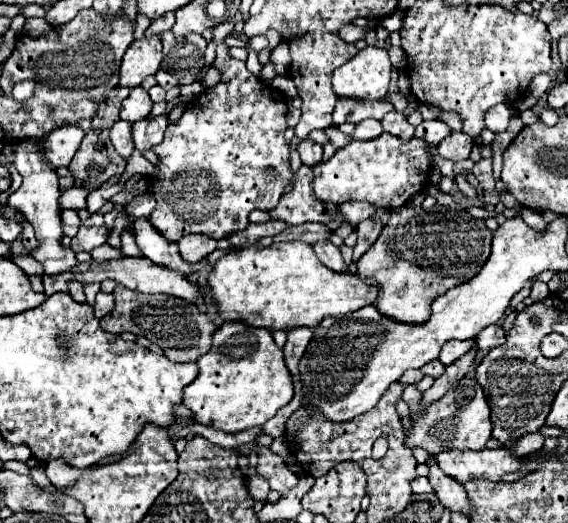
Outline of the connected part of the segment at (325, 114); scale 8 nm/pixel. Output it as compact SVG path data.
M308 35L306 39L290 41L292 65L288 75L294 79L302 97L302 117L294 133L298 139L306 139L314 129L328 129L332 125L332 111L336 105L336 93L332 89L332 72L336 65L344 65L358 49L352 43L342 41L338 35Z

